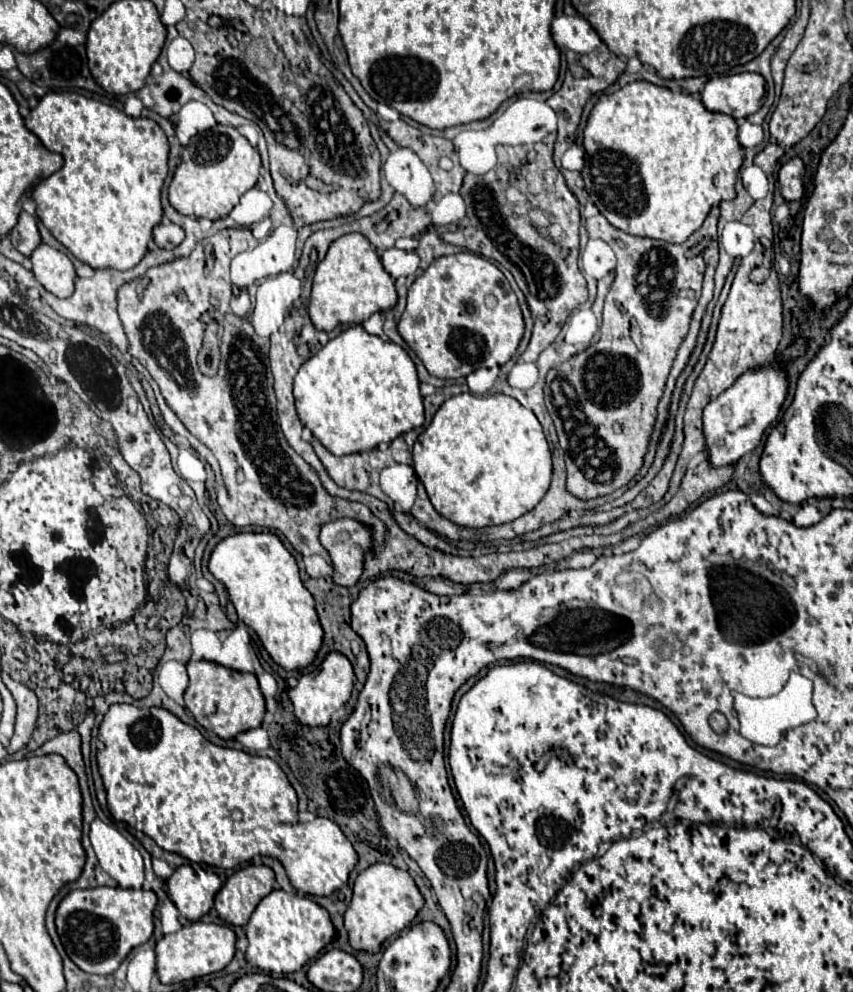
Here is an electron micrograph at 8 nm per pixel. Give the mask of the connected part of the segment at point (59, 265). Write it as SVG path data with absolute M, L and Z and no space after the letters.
M40 243L32 251L30 261L32 261L32 273L44 289L48 289L58 297L66 297L70 295L70 291L74 291L76 271L72 261L62 251L46 243Z

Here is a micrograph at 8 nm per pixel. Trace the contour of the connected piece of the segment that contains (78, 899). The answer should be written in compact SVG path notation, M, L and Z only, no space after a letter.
M92 887L70 891L56 909L56 931L64 951L86 973L114 973L134 947L152 937L156 901L154 891L144 889Z

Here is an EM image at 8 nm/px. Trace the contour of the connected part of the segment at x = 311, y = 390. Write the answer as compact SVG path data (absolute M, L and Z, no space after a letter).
M352 325L338 337L330 339L298 369L294 377L294 397L300 421L334 455L350 455L374 449L380 443L390 443L398 435L424 423L424 407L414 361L400 345L366 333L362 325Z

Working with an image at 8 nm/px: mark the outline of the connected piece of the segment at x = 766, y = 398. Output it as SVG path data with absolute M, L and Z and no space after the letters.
M770 363L754 371L746 371L730 389L704 407L704 439L708 461L712 467L732 465L748 455L762 439L766 427L778 417L786 399L788 379L780 363Z

